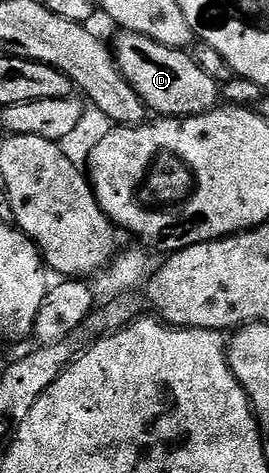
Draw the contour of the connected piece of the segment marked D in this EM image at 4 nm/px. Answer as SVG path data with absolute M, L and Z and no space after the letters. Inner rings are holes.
M123 32L116 45L116 60L124 79L140 95L147 110L159 118L195 117L219 104L220 85L197 65L187 50L164 47L144 35Z

